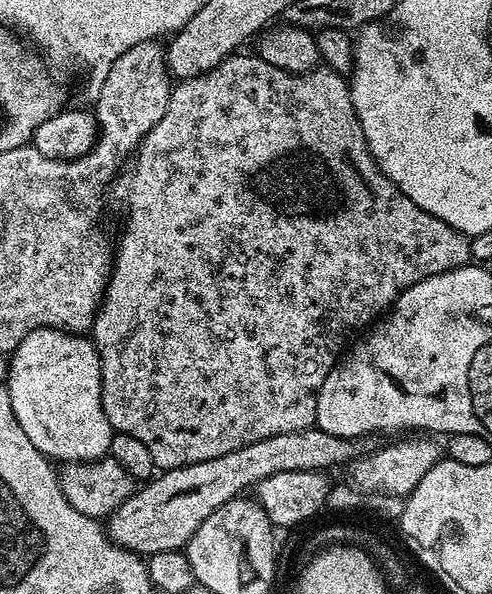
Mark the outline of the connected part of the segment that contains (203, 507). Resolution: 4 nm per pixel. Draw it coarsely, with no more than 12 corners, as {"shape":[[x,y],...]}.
{"shape":[[311,428],[161,471],[104,522],[132,554],[182,550],[276,472],[353,463]]}

